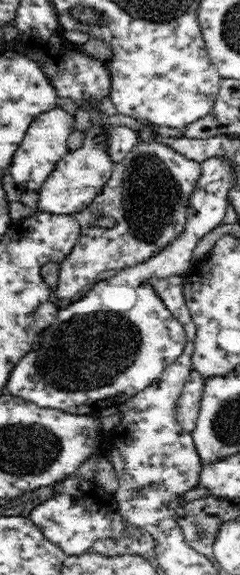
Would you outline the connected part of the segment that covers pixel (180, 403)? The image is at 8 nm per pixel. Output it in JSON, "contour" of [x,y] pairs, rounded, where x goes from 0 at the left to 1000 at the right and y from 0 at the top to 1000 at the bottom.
{"contour":[[[804,643],[763,680],[733,696],[733,723],[750,741],[800,753],[829,722],[858,656]]]}

